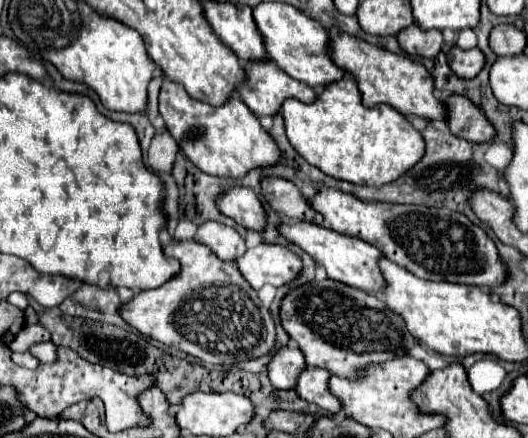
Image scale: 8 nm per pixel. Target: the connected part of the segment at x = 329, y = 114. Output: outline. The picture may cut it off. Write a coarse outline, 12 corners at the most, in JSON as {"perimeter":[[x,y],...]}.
{"perimeter":[[352,76],[282,104],[286,136],[324,174],[382,186],[424,154]]}

